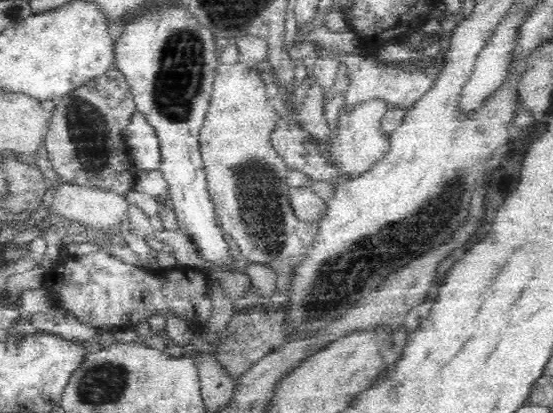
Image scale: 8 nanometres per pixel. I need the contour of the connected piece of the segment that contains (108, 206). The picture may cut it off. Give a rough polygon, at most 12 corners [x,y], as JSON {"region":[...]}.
{"region":[[62,183],[46,213],[80,225],[117,229],[124,196]]}

